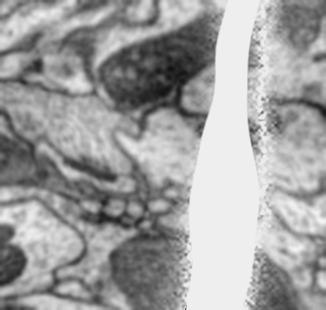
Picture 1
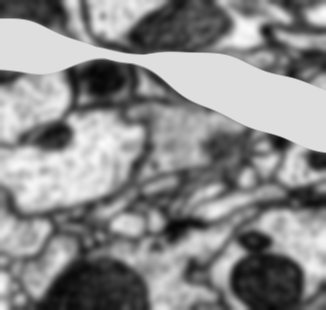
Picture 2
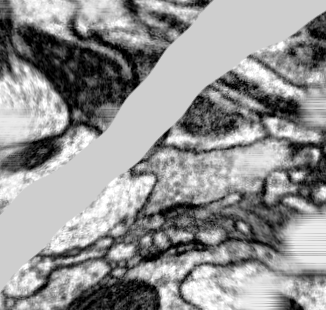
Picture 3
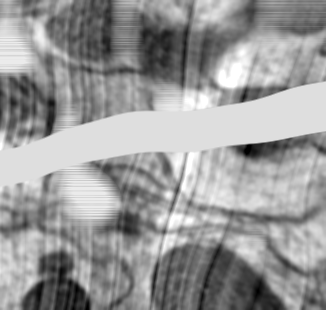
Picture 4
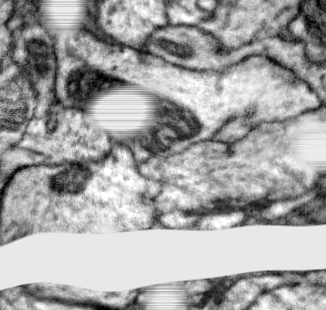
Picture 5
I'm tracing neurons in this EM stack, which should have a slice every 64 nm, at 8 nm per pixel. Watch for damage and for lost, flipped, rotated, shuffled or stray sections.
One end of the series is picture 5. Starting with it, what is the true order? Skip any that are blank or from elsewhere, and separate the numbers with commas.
5, 1, 3, 4, 2

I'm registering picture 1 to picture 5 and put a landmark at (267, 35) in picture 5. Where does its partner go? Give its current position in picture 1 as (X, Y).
(32, 1)

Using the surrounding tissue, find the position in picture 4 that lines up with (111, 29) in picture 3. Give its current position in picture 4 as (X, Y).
(146, 3)

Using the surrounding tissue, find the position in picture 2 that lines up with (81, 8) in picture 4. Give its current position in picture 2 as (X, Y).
(189, 4)

